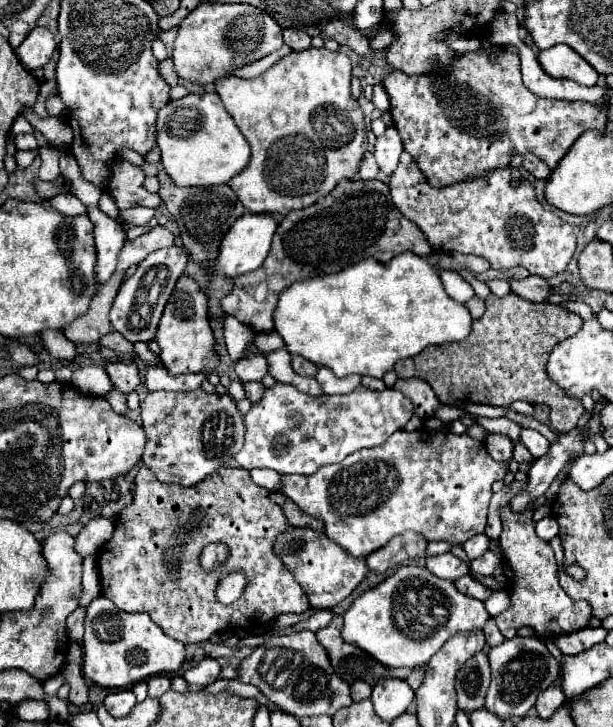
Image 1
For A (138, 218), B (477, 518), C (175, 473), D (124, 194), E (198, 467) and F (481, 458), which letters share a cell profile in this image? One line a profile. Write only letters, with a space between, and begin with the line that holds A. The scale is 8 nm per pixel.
A
B F
C E
D

